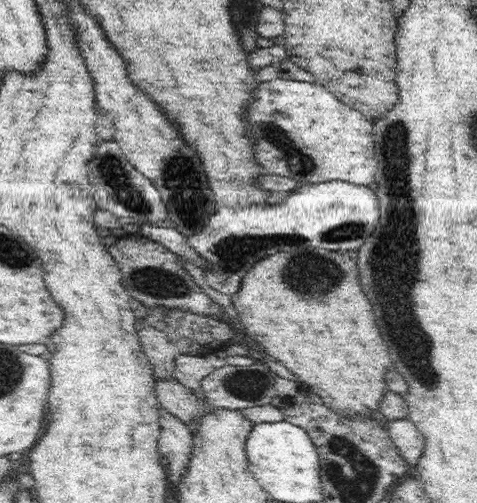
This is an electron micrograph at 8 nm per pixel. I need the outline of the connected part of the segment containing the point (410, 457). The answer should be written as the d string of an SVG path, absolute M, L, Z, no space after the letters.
M398 420L390 422L388 428L389 435L397 446L402 460L417 468L426 450L425 436L414 426L410 420Z

